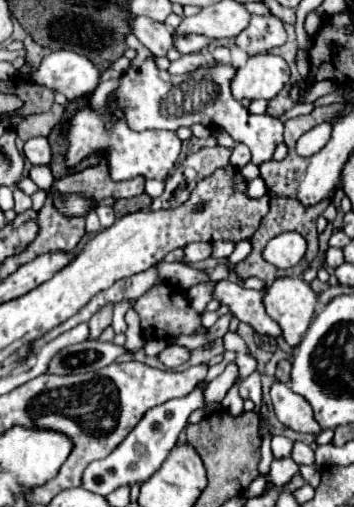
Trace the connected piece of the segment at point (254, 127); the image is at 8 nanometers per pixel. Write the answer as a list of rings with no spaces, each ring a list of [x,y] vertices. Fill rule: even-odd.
[[[127,35],[125,43],[135,49],[135,57],[131,59],[127,71],[119,77],[119,87],[109,95],[111,109],[121,111],[121,117],[133,131],[143,129],[169,129],[175,131],[179,127],[191,127],[201,123],[205,127],[225,129],[235,141],[245,143],[253,155],[253,163],[261,165],[273,157],[273,151],[279,143],[283,143],[283,123],[271,115],[251,115],[237,99],[231,95],[231,79],[235,75],[235,67],[215,65],[213,69],[197,71],[197,101],[195,101],[195,81],[191,75],[171,75],[169,71],[161,71],[155,63],[153,53]]]

